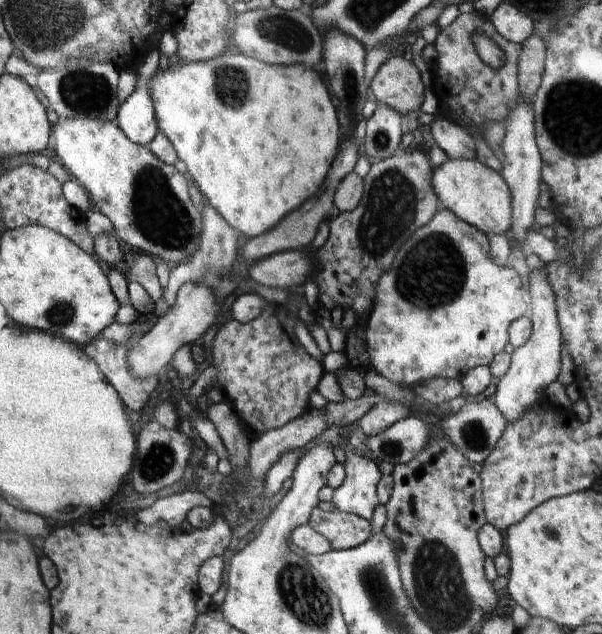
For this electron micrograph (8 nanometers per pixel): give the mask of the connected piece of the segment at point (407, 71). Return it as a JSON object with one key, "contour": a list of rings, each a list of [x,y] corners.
{"contour":[[[395,53],[380,65],[369,88],[379,105],[389,106],[403,116],[420,109],[426,90],[413,61]]]}

